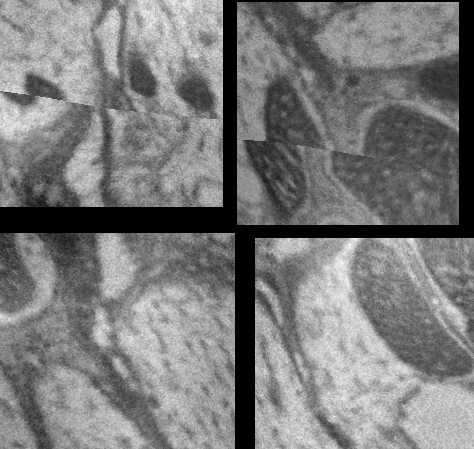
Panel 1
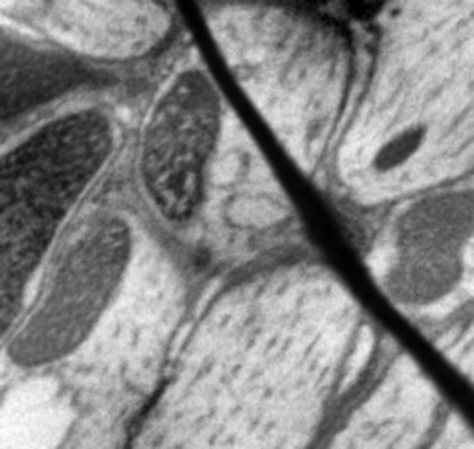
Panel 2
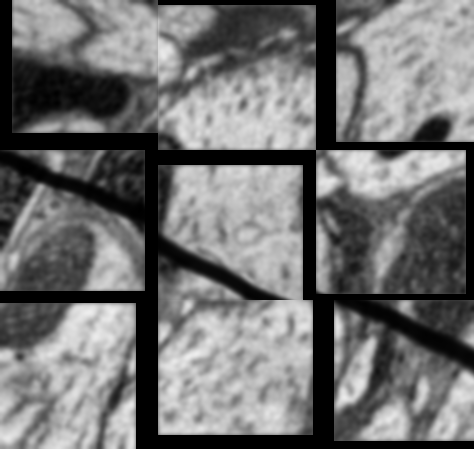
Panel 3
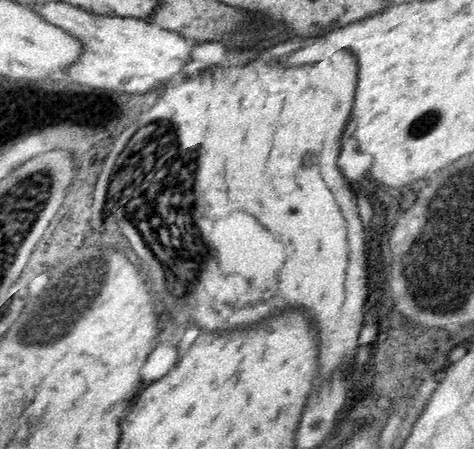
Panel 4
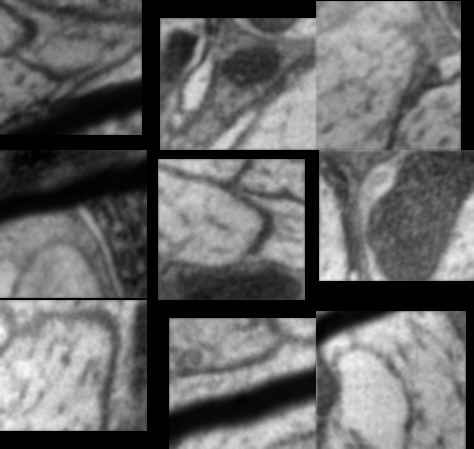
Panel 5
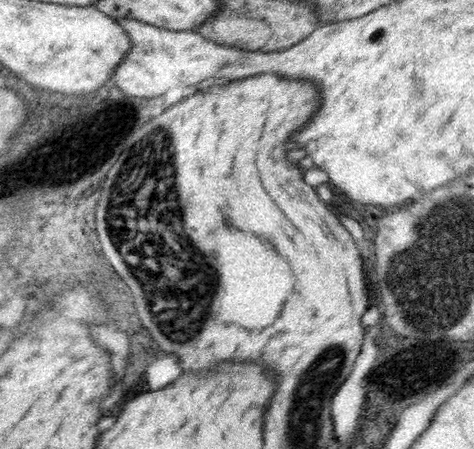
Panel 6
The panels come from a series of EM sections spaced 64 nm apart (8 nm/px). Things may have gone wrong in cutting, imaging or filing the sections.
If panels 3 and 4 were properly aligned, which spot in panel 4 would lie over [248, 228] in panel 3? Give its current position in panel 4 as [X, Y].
[286, 180]

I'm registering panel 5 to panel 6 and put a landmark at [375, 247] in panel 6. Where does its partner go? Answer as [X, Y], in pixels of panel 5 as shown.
[354, 201]

